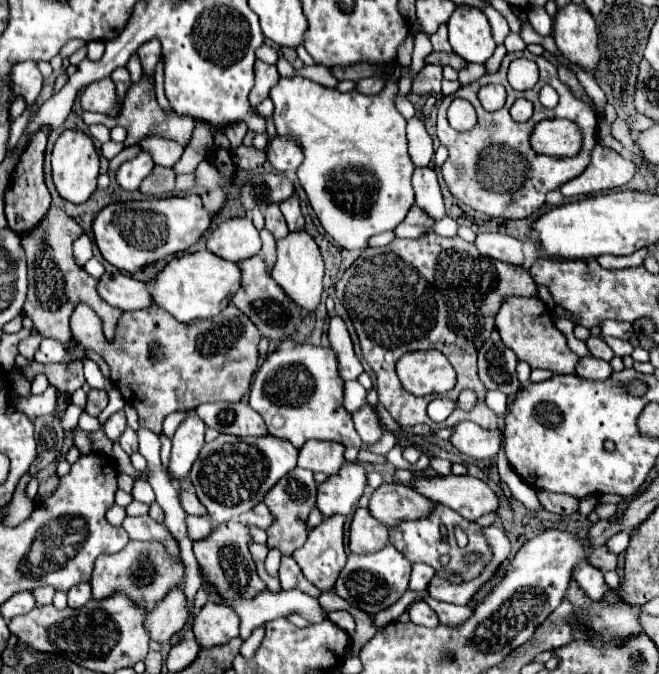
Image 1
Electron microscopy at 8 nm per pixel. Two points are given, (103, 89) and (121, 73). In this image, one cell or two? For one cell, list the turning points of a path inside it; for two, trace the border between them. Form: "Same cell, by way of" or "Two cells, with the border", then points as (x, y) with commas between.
Two cells, with the border (110, 77), (114, 81), (114, 84), (116, 85), (119, 101), (122, 102)

